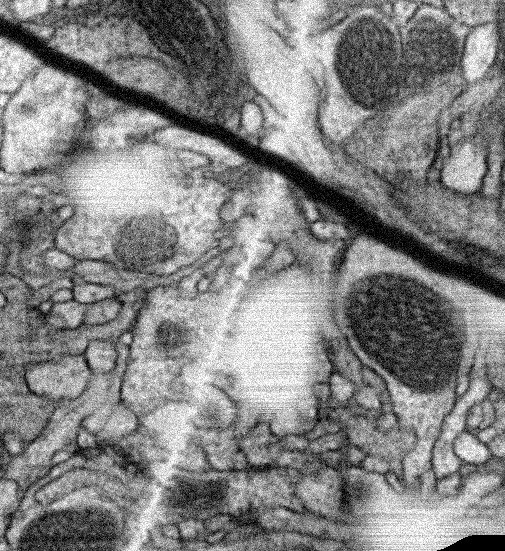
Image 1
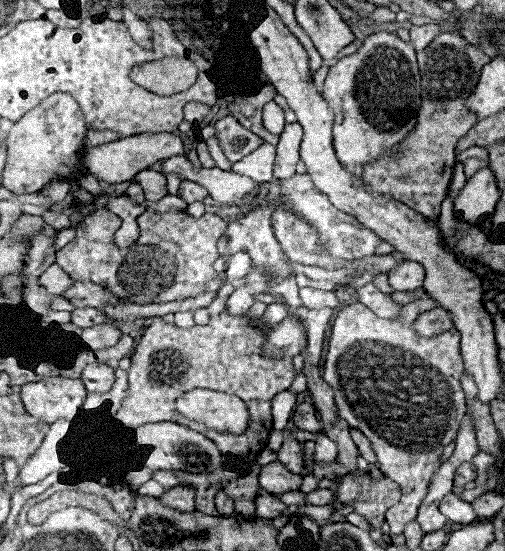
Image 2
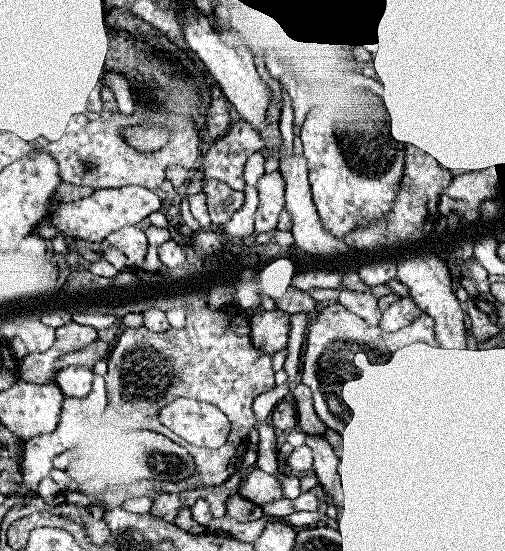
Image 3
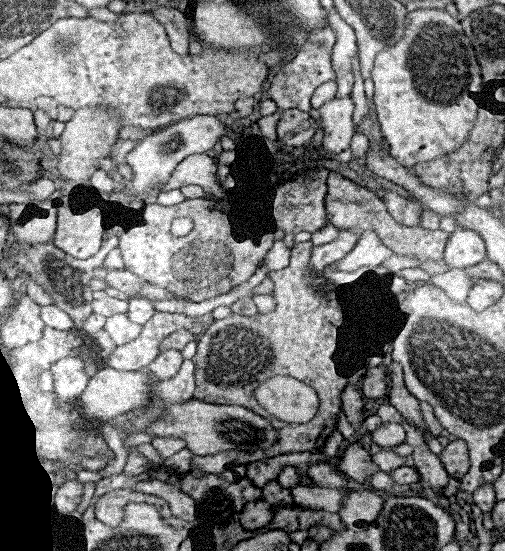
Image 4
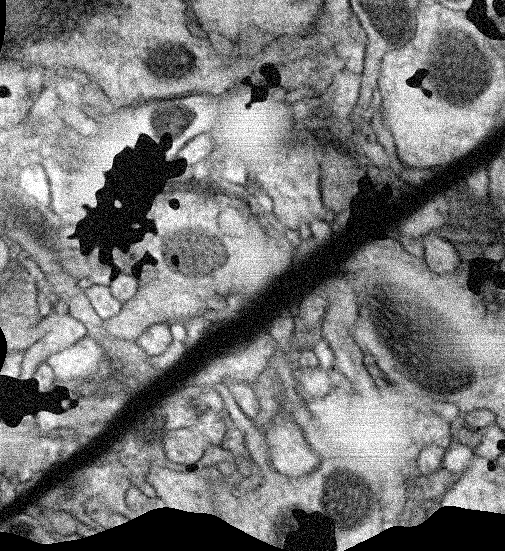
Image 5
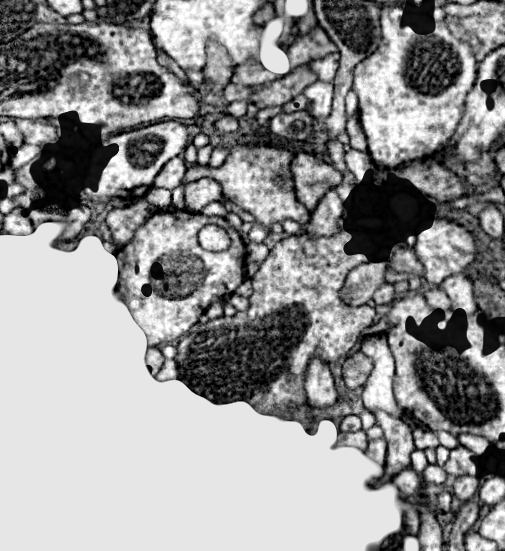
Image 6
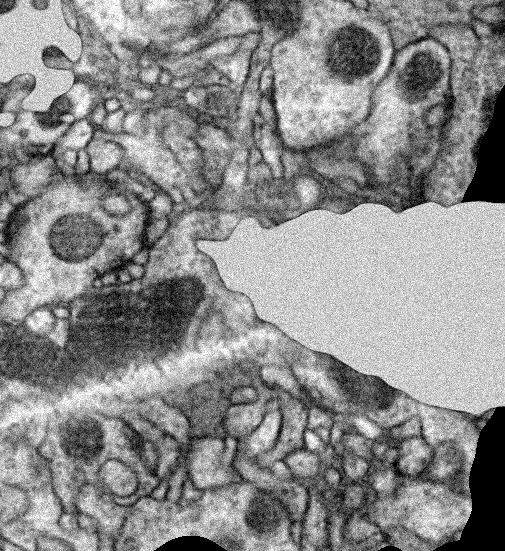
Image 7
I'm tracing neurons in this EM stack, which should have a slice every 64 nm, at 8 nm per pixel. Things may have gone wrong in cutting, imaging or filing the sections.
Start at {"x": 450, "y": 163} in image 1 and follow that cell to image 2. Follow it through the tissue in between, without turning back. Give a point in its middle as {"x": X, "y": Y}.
{"x": 475, "y": 205}

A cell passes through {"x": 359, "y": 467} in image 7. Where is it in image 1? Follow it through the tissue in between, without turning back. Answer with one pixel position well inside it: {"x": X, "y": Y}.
{"x": 429, "y": 483}

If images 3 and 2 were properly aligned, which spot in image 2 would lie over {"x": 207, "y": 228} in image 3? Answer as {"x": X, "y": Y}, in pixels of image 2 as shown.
{"x": 225, "y": 168}

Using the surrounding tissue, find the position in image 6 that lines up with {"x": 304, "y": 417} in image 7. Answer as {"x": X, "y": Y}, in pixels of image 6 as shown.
{"x": 409, "y": 438}

